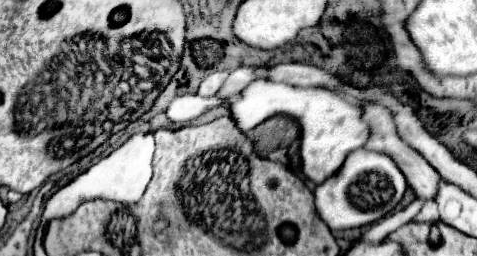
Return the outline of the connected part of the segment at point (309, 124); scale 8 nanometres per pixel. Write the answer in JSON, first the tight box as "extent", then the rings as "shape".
{"extent":[230,81,368,185],"shape":[[[252,81],[242,93],[236,103],[230,107],[230,115],[236,127],[246,133],[270,117],[286,115],[294,117],[300,125],[300,157],[302,157],[302,175],[312,181],[314,185],[324,183],[332,177],[340,165],[344,163],[346,155],[358,147],[362,147],[368,139],[368,125],[362,121],[360,107],[354,107],[334,95],[328,89],[304,89],[286,83],[272,83],[272,81]]]}

